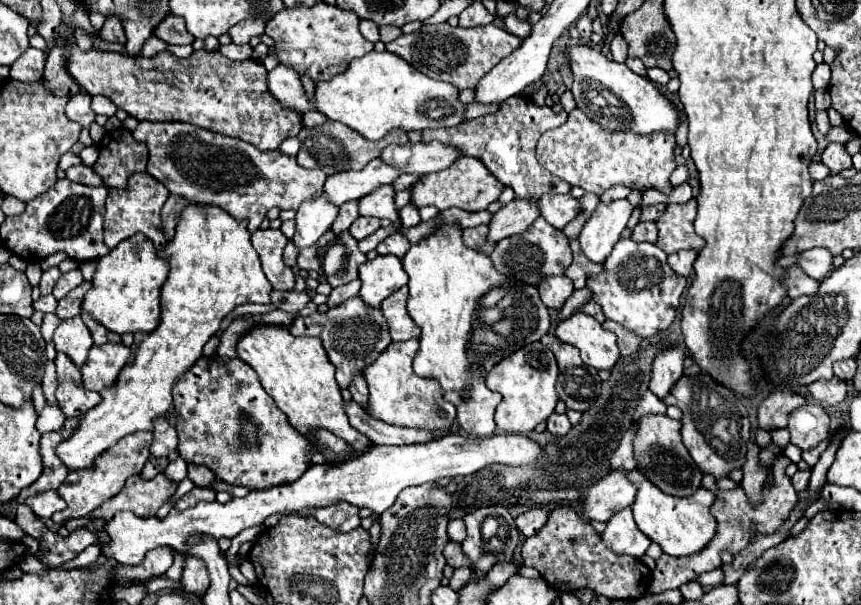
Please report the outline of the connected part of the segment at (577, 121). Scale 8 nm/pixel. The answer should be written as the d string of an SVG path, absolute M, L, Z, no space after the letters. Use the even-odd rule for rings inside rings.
M575 108L569 112L569 120L563 126L547 130L539 138L537 160L557 178L597 196L617 184L629 186L633 192L657 190L661 194L671 194L673 186L669 176L677 166L673 148L675 136L671 134L637 136L631 132L603 132L597 122L589 122L589 118Z

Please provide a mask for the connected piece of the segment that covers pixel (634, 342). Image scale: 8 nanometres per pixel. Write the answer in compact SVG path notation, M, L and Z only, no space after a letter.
M605 320L605 322L603 322L603 328L609 330L609 332L613 332L613 334L617 336L617 346L619 346L621 356L629 356L631 352L637 352L637 350L639 350L641 338L635 338L635 334L623 330L623 326L617 326L615 322Z

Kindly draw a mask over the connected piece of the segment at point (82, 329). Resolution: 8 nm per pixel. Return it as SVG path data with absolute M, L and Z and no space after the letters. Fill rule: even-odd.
M81 316L63 320L53 334L53 342L55 342L57 352L63 352L65 356L69 356L77 368L83 366L83 362L87 360L87 354L93 346L91 332L85 326L85 322L81 320Z

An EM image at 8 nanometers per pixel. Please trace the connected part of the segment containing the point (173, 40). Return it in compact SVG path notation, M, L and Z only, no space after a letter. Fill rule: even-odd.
M165 16L163 22L159 22L153 32L157 38L161 38L167 44L191 44L195 40L187 32L185 22L179 16Z

